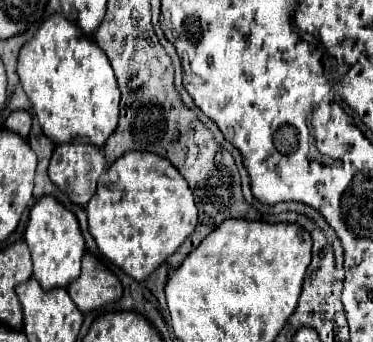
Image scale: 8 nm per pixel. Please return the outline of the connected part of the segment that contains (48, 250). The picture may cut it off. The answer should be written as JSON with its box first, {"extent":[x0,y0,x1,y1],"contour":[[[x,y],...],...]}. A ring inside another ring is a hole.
{"extent":[25,196,85,292],"contour":[[[43,196],[35,202],[29,214],[25,230],[25,242],[33,256],[33,276],[39,280],[45,292],[67,286],[77,274],[81,274],[81,258],[85,254],[85,242],[79,230],[79,222],[71,210],[67,210],[57,198]]]}

